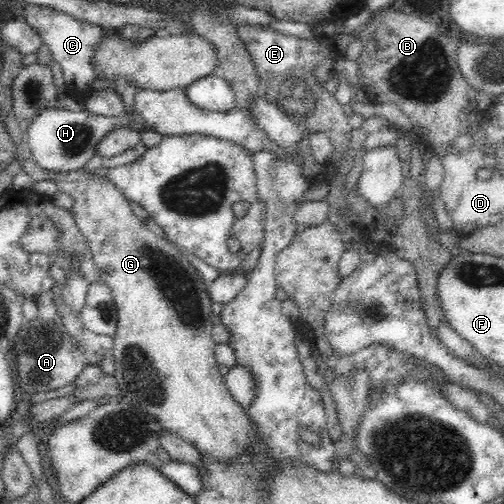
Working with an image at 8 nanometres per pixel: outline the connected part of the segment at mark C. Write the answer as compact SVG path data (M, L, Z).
M24 2L18 13L19 18L38 32L43 44L51 50L53 60L60 66L60 72L63 72L64 92L67 92L72 100L77 100L80 105L84 105L84 101L96 92L96 84L104 84L103 73L99 65L94 63L94 54L96 46L102 42L106 31L99 25L72 18L69 14L48 5Z

